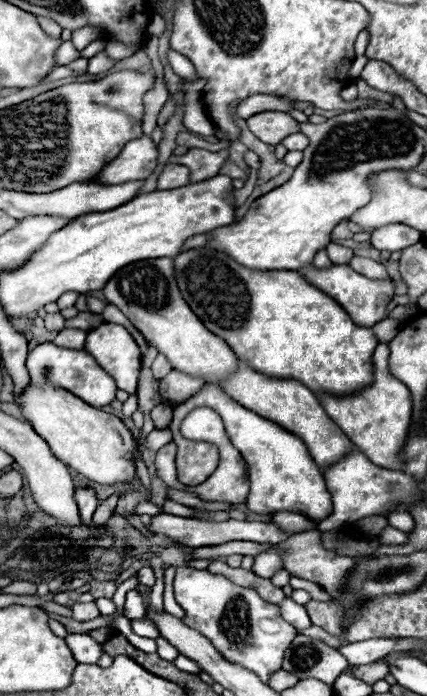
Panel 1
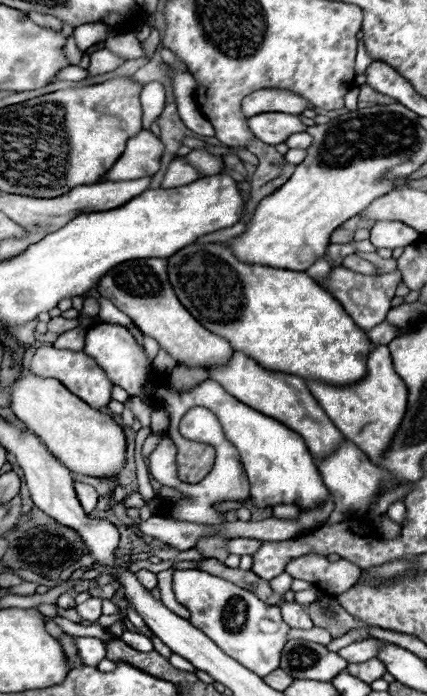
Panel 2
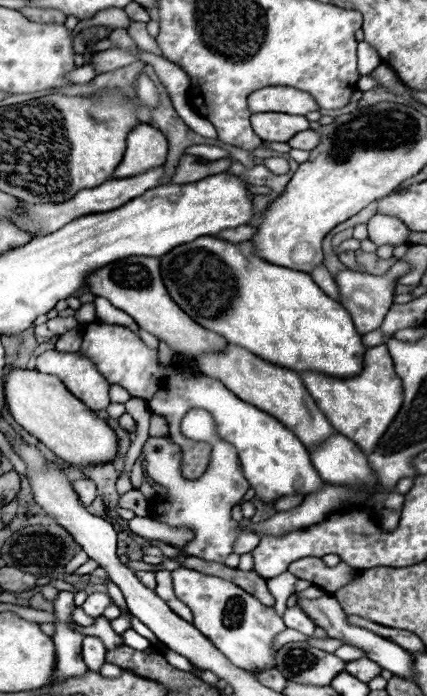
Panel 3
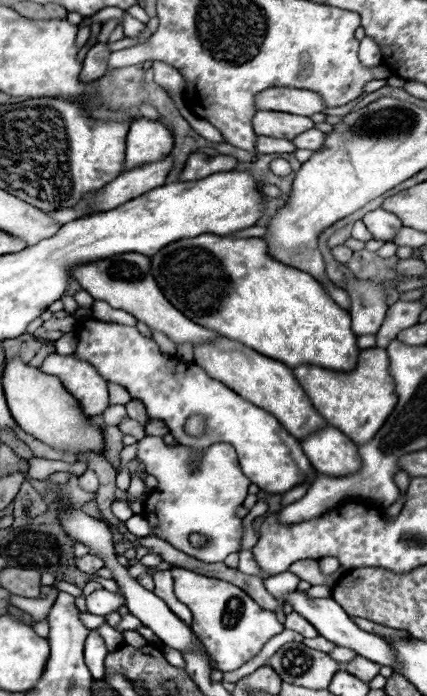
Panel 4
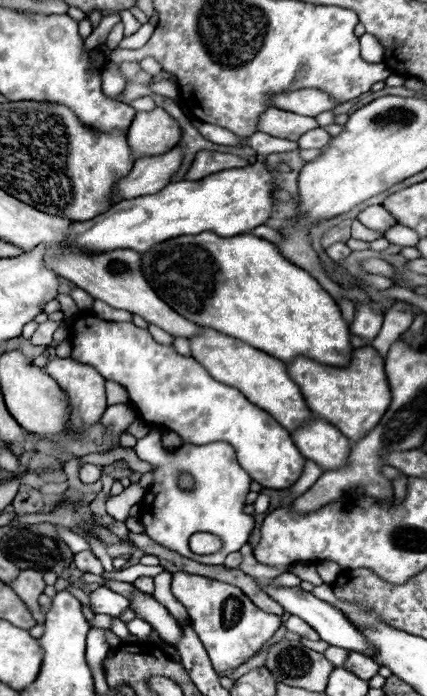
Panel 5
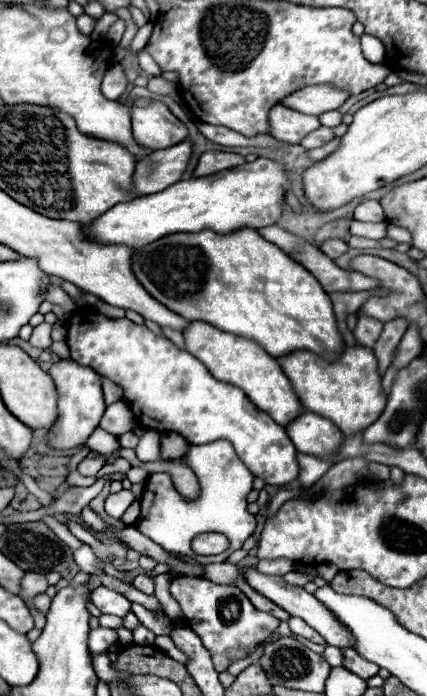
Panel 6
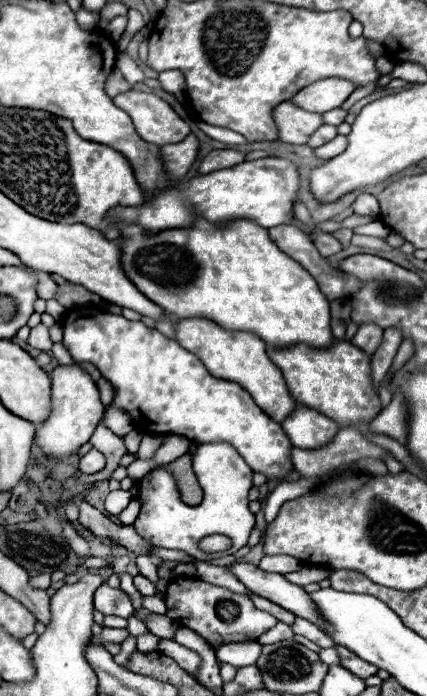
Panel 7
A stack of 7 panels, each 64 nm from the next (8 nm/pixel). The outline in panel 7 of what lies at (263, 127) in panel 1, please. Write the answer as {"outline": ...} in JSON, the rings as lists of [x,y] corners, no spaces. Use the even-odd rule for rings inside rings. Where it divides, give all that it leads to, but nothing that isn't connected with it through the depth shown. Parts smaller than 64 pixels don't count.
{"outline":[[[290,100],[282,102],[274,112],[276,126],[280,130],[280,140],[288,144],[306,144],[308,138],[324,124],[322,114],[308,112]]]}

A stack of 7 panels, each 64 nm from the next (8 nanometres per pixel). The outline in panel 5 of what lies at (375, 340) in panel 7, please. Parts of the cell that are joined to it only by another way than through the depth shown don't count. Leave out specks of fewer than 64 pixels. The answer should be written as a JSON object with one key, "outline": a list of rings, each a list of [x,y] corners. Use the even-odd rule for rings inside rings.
{"outline":[[[370,302],[356,306],[356,318],[350,326],[352,334],[364,338],[370,344],[376,338],[376,334],[380,332],[380,328],[382,328],[382,316],[370,308]]]}

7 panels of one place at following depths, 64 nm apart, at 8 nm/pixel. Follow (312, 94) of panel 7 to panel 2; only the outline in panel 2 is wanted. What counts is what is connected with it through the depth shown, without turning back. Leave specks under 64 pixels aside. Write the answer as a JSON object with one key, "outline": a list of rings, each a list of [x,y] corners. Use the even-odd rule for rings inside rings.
{"outline":[[[266,88],[256,90],[250,96],[244,98],[242,110],[246,116],[254,116],[260,112],[290,112],[290,114],[302,114],[306,108],[312,108],[312,104],[302,98],[296,92],[290,90],[278,90],[278,88]]]}

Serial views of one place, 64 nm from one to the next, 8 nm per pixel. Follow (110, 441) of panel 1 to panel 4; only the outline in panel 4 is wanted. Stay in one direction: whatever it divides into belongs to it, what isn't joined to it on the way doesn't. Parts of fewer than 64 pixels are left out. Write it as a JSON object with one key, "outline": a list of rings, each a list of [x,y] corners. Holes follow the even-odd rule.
{"outline":[[[18,356],[4,362],[2,368],[2,386],[6,394],[8,408],[16,420],[16,424],[36,436],[38,440],[60,448],[72,454],[84,454],[88,450],[102,448],[102,432],[90,424],[90,420],[82,414],[78,402],[64,390],[58,378],[40,372],[38,368],[28,366]]]}

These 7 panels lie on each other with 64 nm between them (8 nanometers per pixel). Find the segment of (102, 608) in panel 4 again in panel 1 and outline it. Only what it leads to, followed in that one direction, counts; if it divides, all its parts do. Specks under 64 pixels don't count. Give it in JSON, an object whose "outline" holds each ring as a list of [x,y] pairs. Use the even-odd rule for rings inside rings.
{"outline":[[[88,602],[88,604],[74,604],[72,606],[72,618],[74,620],[92,620],[92,618],[98,618],[100,612],[98,612],[98,606],[96,602]]]}

